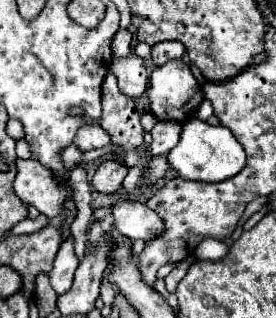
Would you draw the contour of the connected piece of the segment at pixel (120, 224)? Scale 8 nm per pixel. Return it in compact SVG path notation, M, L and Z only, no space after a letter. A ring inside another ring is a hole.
M118 201L114 205L114 229L128 239L150 241L162 235L164 221L138 201Z

